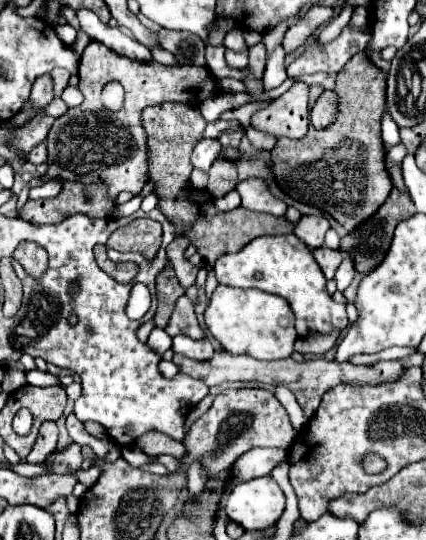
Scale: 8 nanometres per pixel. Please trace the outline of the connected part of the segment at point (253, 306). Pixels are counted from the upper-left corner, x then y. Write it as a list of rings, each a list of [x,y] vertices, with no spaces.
[[[219,285],[205,309],[205,323],[219,345],[231,355],[249,355],[261,361],[287,359],[293,353],[295,317],[283,297],[259,291]]]

